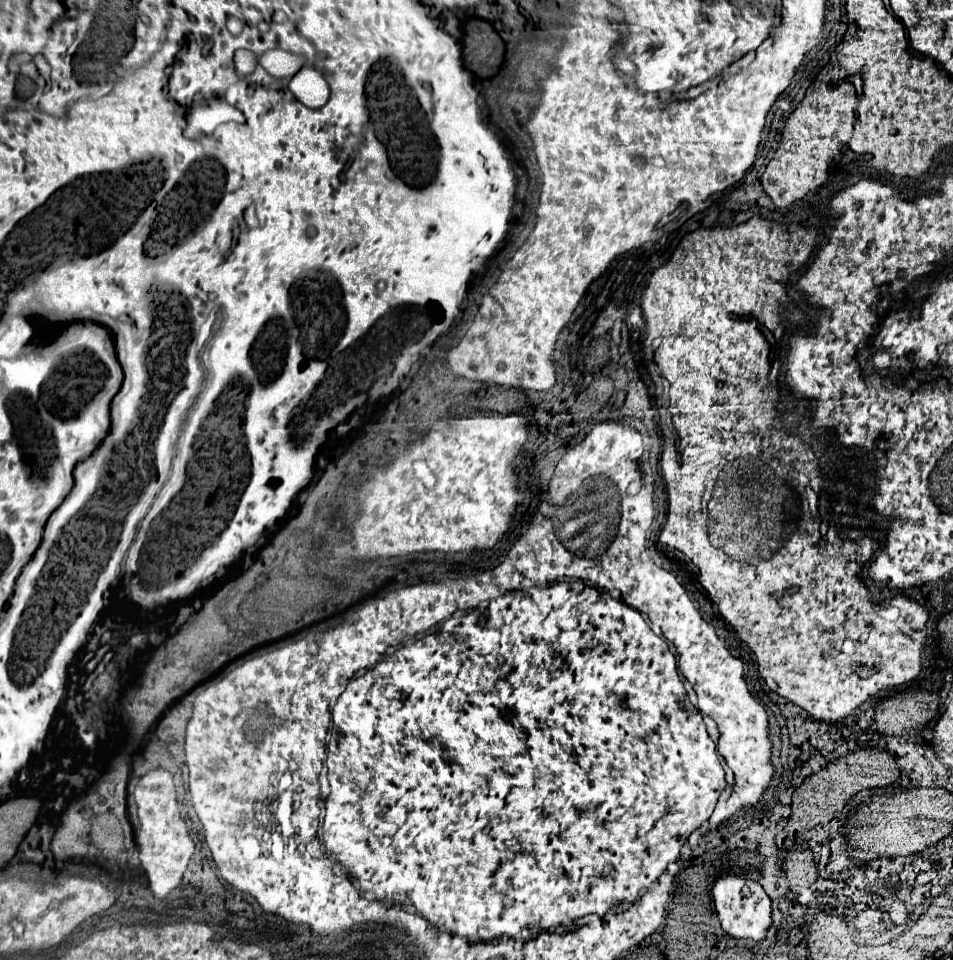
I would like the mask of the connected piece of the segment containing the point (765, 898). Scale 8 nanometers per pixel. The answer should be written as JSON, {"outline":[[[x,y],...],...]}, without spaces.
{"outline":[[[725,873],[713,885],[713,903],[715,903],[723,931],[735,939],[759,943],[767,937],[767,931],[773,925],[771,899],[757,881]]]}

